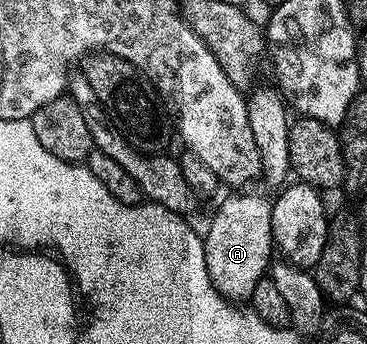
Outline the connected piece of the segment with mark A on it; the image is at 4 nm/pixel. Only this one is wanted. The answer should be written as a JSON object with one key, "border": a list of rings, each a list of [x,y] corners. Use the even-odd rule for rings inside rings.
{"border":[[[229,193],[229,196],[217,207],[209,228],[203,231],[205,245],[205,260],[207,261],[207,273],[210,281],[215,285],[217,292],[236,305],[244,304],[252,300],[255,293],[255,285],[259,285],[261,279],[266,278],[271,267],[271,260],[275,255],[275,244],[271,233],[271,209],[272,202],[261,195],[241,195],[245,193]]]}

